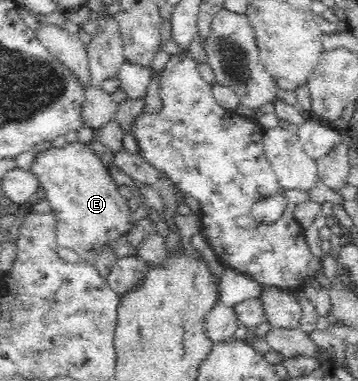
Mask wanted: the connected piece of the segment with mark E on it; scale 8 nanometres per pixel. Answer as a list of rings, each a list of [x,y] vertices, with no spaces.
[[[76,141],[64,147],[50,147],[35,154],[30,170],[38,175],[40,186],[46,192],[45,198],[59,216],[58,246],[72,249],[84,260],[92,263],[98,260],[104,246],[118,242],[136,226],[128,200],[120,196],[109,167],[104,166],[91,146]]]

